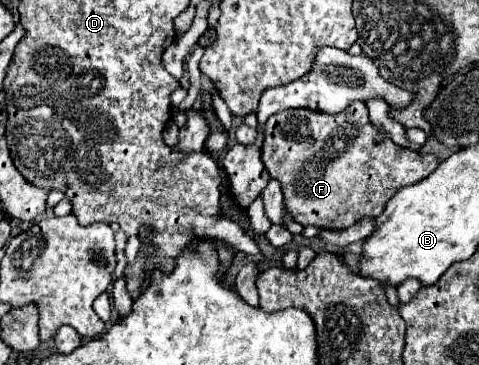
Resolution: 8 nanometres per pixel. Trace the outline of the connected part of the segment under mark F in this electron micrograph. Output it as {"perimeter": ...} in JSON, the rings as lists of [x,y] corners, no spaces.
{"perimeter":[[[353,102],[339,114],[319,114],[307,108],[273,114],[265,122],[261,160],[271,178],[281,182],[291,216],[303,226],[329,230],[345,230],[363,216],[375,218],[393,194],[439,166],[435,154],[403,148],[379,132],[363,102]]]}

